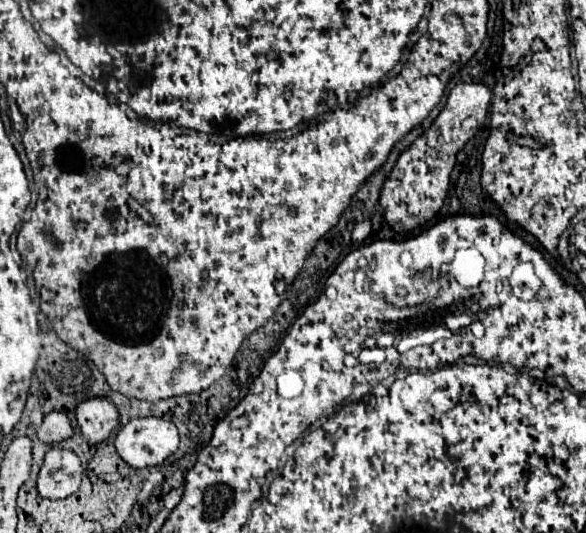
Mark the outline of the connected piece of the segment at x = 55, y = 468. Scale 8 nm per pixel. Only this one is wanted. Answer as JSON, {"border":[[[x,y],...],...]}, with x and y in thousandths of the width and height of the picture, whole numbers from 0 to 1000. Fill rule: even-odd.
{"border":[[[89,839],[68,872],[61,917],[78,936],[109,936],[133,921],[140,891],[143,880],[126,846]]]}

